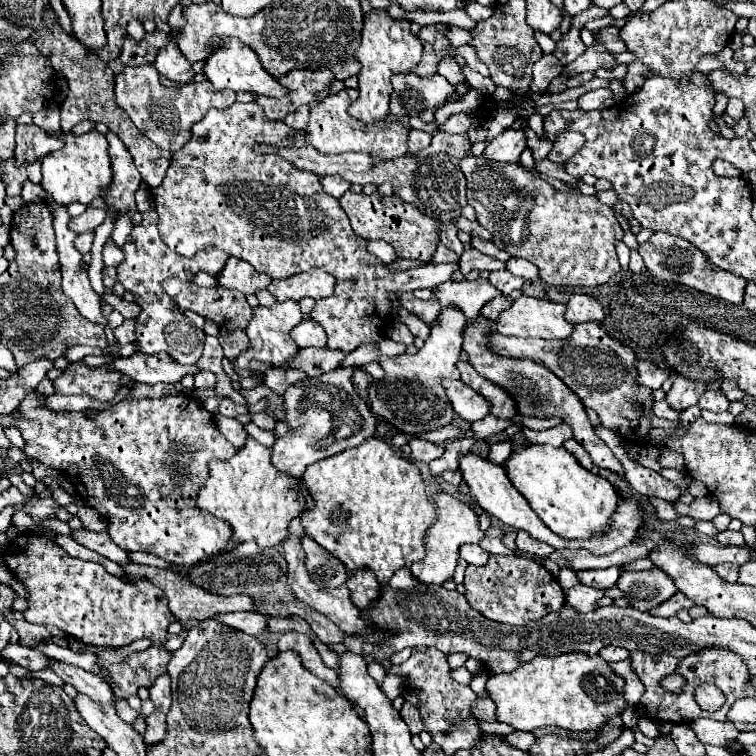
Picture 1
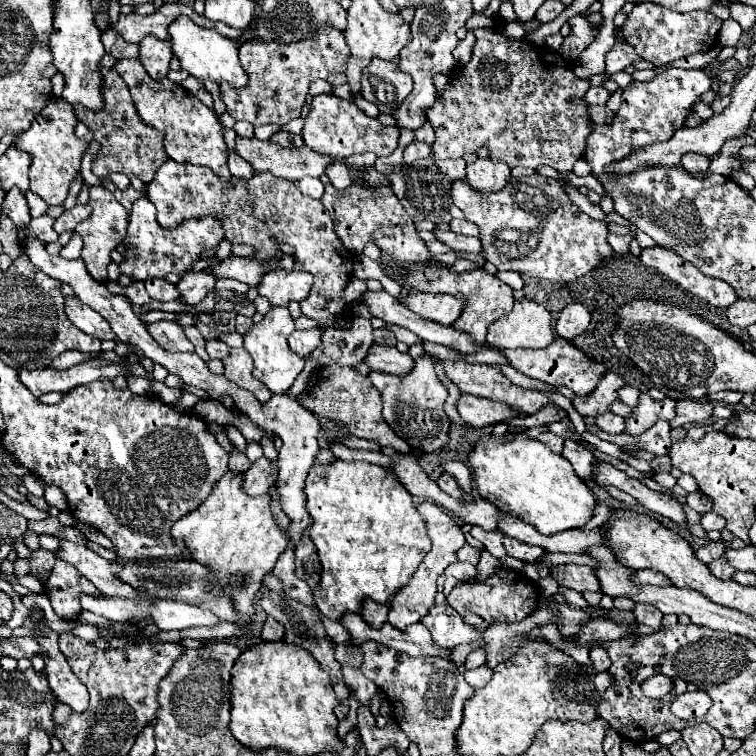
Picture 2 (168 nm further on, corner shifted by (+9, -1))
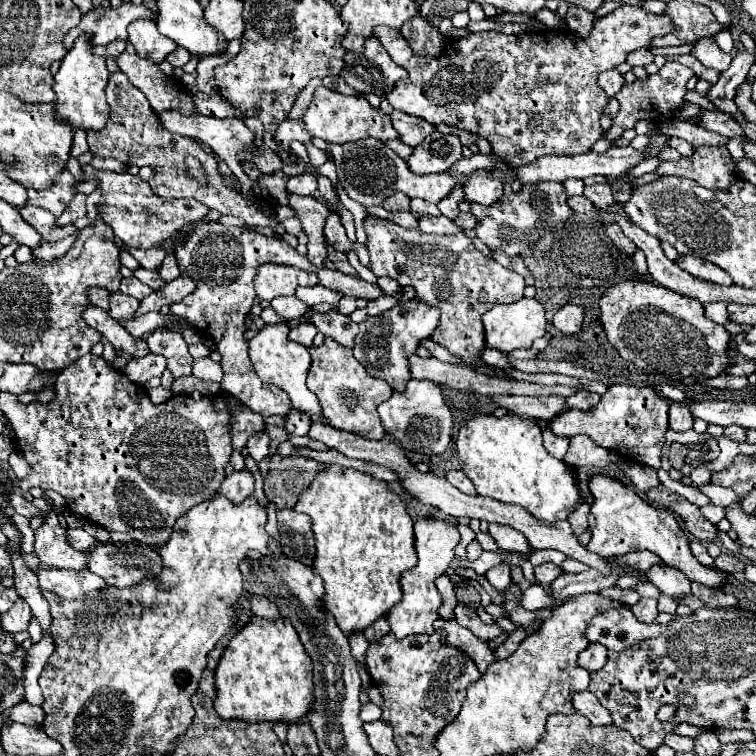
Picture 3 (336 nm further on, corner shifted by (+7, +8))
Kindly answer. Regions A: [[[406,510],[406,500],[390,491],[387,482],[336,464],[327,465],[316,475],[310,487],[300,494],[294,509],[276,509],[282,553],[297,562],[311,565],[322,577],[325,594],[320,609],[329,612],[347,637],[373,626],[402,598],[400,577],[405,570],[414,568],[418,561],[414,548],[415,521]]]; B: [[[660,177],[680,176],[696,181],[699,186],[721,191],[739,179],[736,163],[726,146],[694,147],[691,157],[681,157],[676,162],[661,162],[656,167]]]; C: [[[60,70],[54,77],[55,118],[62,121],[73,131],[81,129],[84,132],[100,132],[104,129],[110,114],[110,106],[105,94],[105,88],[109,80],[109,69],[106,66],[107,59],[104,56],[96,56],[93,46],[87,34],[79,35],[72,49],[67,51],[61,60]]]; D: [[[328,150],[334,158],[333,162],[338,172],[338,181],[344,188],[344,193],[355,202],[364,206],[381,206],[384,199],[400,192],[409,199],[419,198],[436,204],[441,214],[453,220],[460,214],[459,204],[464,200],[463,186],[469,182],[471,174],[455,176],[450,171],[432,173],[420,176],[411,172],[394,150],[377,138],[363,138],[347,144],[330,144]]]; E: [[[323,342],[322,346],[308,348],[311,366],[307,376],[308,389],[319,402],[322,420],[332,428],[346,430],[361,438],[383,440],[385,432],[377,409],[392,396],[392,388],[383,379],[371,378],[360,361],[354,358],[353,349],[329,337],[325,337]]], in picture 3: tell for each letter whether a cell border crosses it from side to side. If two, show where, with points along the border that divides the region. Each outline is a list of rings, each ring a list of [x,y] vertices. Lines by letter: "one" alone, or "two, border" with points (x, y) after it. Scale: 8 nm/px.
A: two, border (293, 510), (305, 513), (310, 519), (314, 547), (314, 556), (311, 564)
B: one
C: one
D: two, border (462, 187), (458, 185), (437, 205)
E: one

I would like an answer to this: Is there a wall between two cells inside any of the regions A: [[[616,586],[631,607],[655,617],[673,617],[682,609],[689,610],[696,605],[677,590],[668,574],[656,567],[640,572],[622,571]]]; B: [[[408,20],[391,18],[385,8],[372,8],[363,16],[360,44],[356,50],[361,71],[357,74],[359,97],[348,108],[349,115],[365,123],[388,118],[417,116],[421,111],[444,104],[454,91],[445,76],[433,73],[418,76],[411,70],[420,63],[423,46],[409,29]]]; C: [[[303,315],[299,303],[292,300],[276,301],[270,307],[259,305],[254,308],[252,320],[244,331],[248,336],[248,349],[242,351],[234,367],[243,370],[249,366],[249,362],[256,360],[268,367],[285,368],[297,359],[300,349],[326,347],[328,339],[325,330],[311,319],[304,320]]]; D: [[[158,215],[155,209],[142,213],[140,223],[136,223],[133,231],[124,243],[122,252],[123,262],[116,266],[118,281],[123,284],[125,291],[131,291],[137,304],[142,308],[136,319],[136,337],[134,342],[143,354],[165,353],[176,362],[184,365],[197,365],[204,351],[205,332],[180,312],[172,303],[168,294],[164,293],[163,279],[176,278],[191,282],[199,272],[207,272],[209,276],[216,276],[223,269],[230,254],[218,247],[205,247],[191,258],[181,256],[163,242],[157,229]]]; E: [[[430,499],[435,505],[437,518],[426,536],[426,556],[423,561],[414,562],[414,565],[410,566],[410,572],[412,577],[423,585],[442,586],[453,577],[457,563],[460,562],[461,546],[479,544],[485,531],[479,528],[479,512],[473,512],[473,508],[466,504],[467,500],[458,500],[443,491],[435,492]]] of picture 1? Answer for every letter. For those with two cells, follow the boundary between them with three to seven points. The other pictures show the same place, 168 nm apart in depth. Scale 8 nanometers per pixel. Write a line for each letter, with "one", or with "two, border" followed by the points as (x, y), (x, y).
A: two, border (678, 591), (655, 605), (650, 612)
B: two, border (410, 71), (396, 71), (390, 76), (391, 90), (388, 107), (391, 117)
C: two, border (303, 320), (290, 332), (290, 336), (300, 348)
D: one
E: one

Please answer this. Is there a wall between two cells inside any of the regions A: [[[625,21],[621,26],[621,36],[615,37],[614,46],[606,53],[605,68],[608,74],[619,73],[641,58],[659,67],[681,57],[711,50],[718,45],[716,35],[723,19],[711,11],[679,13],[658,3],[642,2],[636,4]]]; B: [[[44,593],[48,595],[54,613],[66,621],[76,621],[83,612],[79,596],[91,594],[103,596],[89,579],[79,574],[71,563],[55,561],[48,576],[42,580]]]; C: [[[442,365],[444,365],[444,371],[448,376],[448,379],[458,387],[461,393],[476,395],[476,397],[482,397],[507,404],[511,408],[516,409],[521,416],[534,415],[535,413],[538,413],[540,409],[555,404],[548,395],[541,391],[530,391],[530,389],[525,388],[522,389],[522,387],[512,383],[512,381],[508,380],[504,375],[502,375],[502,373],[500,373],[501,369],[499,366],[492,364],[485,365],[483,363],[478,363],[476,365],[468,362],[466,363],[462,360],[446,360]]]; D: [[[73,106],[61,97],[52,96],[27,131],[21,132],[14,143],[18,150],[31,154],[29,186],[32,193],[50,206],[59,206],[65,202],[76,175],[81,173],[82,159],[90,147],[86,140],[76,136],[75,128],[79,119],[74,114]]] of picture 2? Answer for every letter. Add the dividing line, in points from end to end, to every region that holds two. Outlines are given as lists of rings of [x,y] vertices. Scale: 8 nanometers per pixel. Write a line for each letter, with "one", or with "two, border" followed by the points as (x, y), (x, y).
A: two, border (620, 37), (632, 47), (641, 57)
B: one
C: one
D: one

